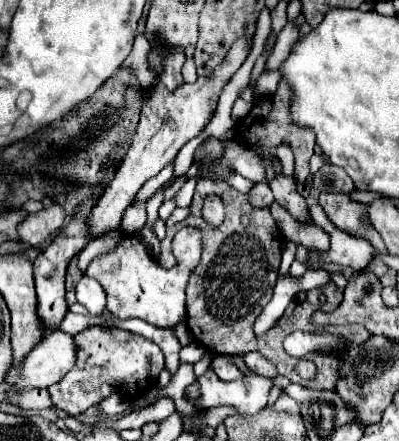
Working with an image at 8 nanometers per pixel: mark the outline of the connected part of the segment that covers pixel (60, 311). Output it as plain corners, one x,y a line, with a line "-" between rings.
89,199
81,205
81,211
73,217
73,221
69,223
69,227
65,231
61,231
53,243
37,255
35,259
35,289
37,289
37,317
41,321
41,325
49,331
59,329
61,319
67,315
67,301
65,301
65,269
69,265
69,261
79,255
79,251
87,245
87,215
89,215
89,207
95,205
95,199

